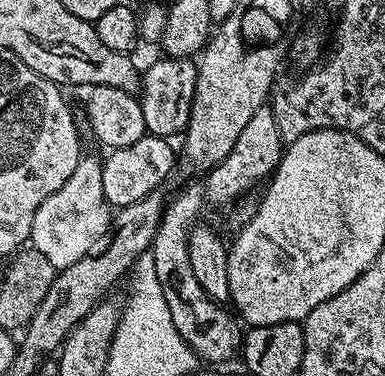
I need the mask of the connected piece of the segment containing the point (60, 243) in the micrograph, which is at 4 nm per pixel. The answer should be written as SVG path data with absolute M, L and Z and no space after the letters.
M81 156L74 172L53 195L42 201L42 206L34 213L29 242L31 246L46 255L51 265L65 269L86 255L98 239L108 233L111 225L112 207L102 190L101 160Z

